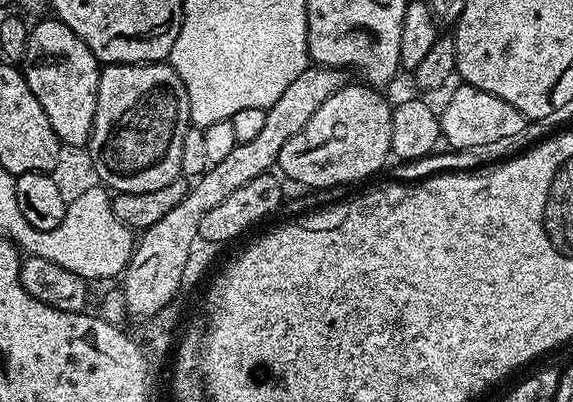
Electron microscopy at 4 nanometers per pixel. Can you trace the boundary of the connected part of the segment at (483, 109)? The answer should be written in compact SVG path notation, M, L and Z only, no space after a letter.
M464 82L449 96L445 109L440 109L441 134L444 143L453 148L485 148L488 144L501 144L504 140L513 140L527 127L525 116L511 102L495 98L487 90L479 90Z

